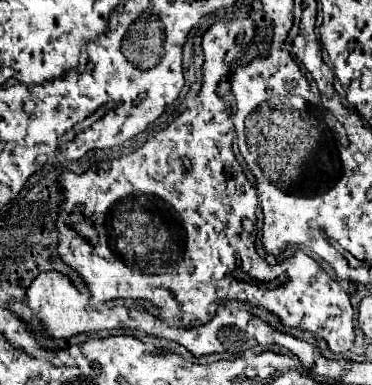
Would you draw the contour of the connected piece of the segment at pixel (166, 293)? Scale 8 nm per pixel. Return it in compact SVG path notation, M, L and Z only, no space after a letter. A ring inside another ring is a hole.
M222 20L206 32L204 82L198 94L197 106L184 110L166 130L158 132L136 152L114 160L104 174L94 170L88 170L80 176L62 174L60 186L64 190L64 206L60 220L64 220L64 216L72 212L76 204L84 204L86 214L92 216L94 224L98 226L102 246L92 246L80 232L74 230L72 224L62 222L58 226L58 254L84 278L92 292L90 300L94 304L112 298L144 298L162 308L158 316L174 318L182 326L198 326L214 316L218 300L238 298L242 302L268 308L282 320L282 326L310 330L312 334L324 338L332 352L340 354L350 350L354 344L354 308L350 304L348 292L314 258L301 250L292 258L272 266L266 264L254 248L254 208L258 204L256 188L248 182L232 152L234 115L230 105L216 96L216 84L226 72L230 72L226 54L238 46L238 40L242 40L244 34L248 38L242 40L242 48L254 36L254 24L250 22L252 20Z

